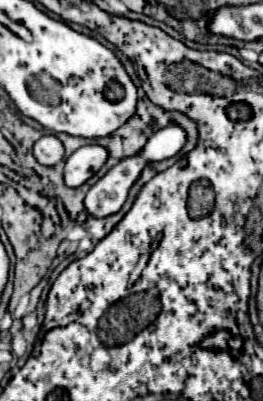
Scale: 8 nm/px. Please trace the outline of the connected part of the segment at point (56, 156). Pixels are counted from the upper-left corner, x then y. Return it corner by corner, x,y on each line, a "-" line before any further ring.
41,136
35,146
33,146
33,154
35,154
35,160
43,166
55,166
63,160
63,144
57,136

